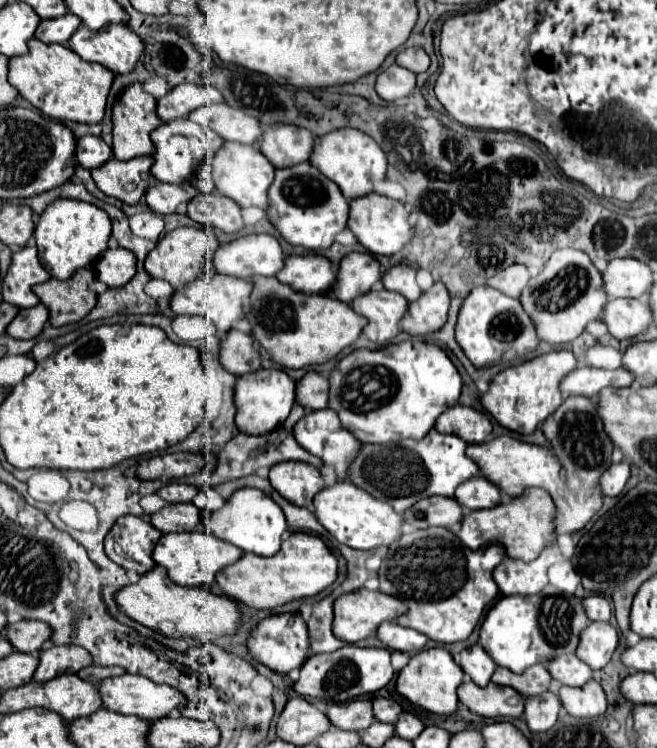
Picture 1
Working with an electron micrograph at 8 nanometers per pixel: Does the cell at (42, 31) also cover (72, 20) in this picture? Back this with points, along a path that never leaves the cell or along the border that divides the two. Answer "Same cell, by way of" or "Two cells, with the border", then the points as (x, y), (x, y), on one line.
Same cell, by way of (48, 24)

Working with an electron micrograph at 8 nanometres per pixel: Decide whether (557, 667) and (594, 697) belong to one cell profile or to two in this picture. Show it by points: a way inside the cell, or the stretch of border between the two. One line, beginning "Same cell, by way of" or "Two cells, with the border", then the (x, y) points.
Two cells, with the border (560, 686), (582, 687), (582, 685), (585, 685), (588, 681), (591, 681), (593, 678)

